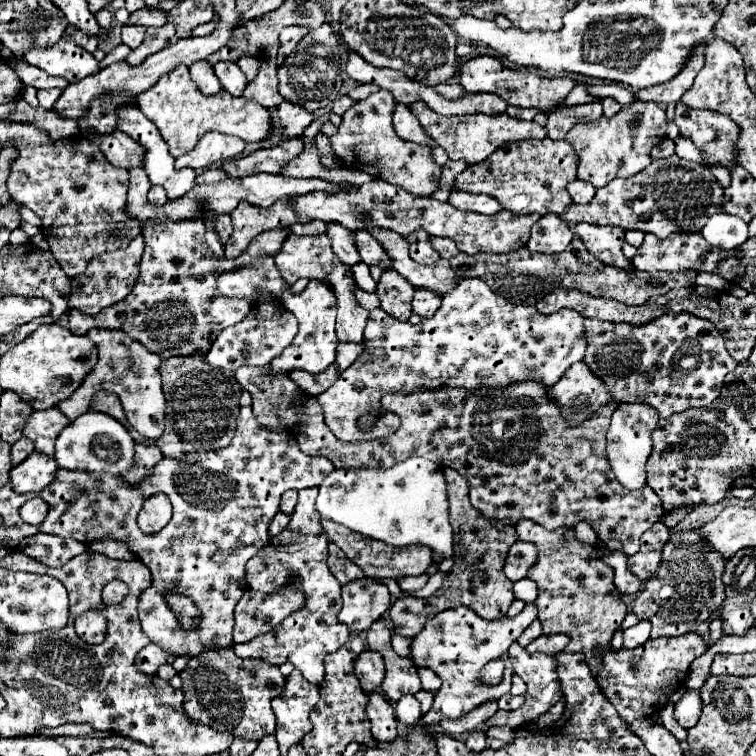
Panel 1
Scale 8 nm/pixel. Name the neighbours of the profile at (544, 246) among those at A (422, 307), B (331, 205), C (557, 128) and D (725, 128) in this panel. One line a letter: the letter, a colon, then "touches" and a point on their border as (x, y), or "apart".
A: apart
B: touches (530, 230)
C: apart
D: apart

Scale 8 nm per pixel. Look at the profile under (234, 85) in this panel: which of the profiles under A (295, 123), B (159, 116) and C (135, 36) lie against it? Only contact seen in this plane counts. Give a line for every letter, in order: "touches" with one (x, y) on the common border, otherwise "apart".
A: apart
B: touches (231, 94)
C: apart

